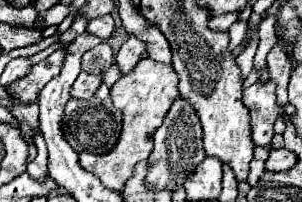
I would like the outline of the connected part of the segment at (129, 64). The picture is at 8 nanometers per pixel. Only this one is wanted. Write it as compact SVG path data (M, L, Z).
M128 36L128 40L124 42L124 46L120 48L120 52L116 54L116 64L120 66L122 74L130 72L142 58L142 54L146 52L146 42L142 42L136 36Z

